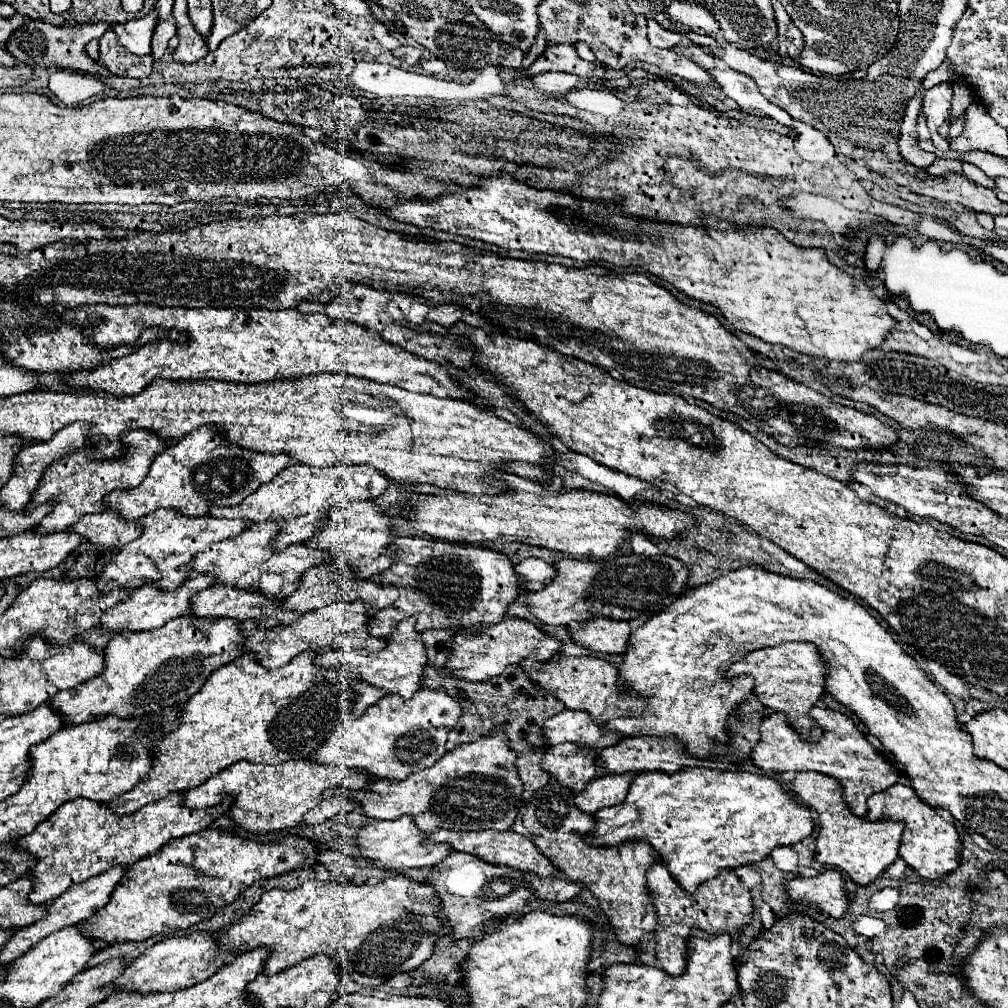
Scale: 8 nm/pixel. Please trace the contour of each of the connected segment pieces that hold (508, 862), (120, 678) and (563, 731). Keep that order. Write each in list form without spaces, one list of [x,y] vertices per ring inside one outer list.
[[[437,830],[433,834],[425,836],[429,842],[443,842],[449,844],[451,850],[457,852],[465,852],[465,854],[473,854],[481,860],[485,860],[487,864],[495,864],[495,866],[507,866],[507,868],[515,868],[519,872],[533,872],[537,876],[551,876],[557,872],[557,868],[539,852],[539,848],[525,836],[517,834],[517,832],[493,832],[493,830],[481,830],[481,832],[455,832],[455,830]]]
[[[191,614],[181,616],[181,618],[175,618],[175,620],[167,622],[165,626],[155,628],[151,632],[149,630],[121,632],[121,634],[113,636],[109,640],[107,648],[103,650],[103,658],[105,658],[103,672],[99,676],[75,686],[73,690],[59,692],[45,704],[51,710],[55,710],[59,716],[63,716],[61,722],[65,726],[93,722],[95,718],[103,718],[103,716],[117,716],[117,718],[133,720],[133,718],[139,718],[139,716],[157,712],[161,708],[175,706],[175,704],[189,700],[189,696],[199,692],[199,688],[205,684],[205,680],[209,678],[209,674],[213,670],[233,662],[241,654],[243,654],[243,636],[241,636],[239,624],[235,620],[203,620],[203,618],[191,618]]]
[[[563,710],[551,716],[543,724],[543,736],[549,746],[571,742],[577,748],[593,748],[603,750],[619,742],[617,732],[607,732],[603,726],[595,724],[587,712],[579,710]]]

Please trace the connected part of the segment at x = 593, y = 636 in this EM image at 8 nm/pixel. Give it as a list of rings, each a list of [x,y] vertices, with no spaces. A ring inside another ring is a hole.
[[[595,618],[567,626],[575,644],[601,654],[623,654],[627,650],[631,626],[629,622]]]

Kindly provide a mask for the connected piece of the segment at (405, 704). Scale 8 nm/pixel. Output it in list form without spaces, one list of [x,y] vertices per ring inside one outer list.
[[[419,688],[415,696],[403,700],[399,696],[383,696],[359,720],[337,724],[331,736],[311,754],[319,764],[337,764],[359,770],[367,776],[405,780],[411,772],[433,766],[447,750],[447,734],[461,716],[461,706],[441,690]]]

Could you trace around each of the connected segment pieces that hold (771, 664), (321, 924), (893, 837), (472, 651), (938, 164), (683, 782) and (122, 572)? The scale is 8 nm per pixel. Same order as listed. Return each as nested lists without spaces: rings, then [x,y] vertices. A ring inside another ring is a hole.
[[[783,642],[779,646],[753,650],[727,668],[727,678],[753,676],[753,694],[759,696],[759,702],[763,702],[763,706],[767,708],[783,712],[791,728],[795,728],[795,732],[799,732],[803,740],[811,742],[819,740],[823,734],[813,722],[813,718],[809,720],[809,710],[825,692],[825,674],[827,664],[821,660],[819,652],[815,650],[815,644],[811,642]]]
[[[393,876],[381,880],[377,886],[343,886],[339,882],[317,882],[309,880],[295,890],[267,890],[261,896],[261,902],[251,908],[251,914],[243,916],[237,924],[221,932],[219,944],[221,950],[229,954],[241,954],[249,948],[267,948],[269,958],[265,960],[263,974],[271,976],[273,972],[295,966],[301,960],[307,960],[317,954],[327,954],[335,958],[339,970],[351,976],[357,984],[367,988],[381,986],[387,978],[399,972],[411,972],[421,966],[431,954],[435,940],[445,932],[443,920],[439,918],[441,906],[435,890],[427,884],[415,884],[407,876]]]
[[[799,772],[789,788],[807,808],[817,812],[819,834],[813,852],[815,860],[845,872],[859,886],[871,884],[877,876],[883,874],[887,866],[897,860],[897,850],[903,834],[901,822],[869,822],[867,818],[853,816],[851,810],[843,804],[843,792],[837,780],[819,772]]]
[[[509,618],[503,620],[487,630],[483,630],[481,634],[455,634],[453,636],[453,644],[451,644],[451,656],[447,658],[447,674],[459,680],[467,680],[467,682],[485,682],[493,676],[499,676],[509,664],[517,664],[523,658],[533,656],[535,652],[535,660],[537,662],[547,662],[551,660],[561,648],[561,642],[557,638],[551,638],[549,634],[541,632],[535,624],[527,622],[527,620],[519,620],[519,618]]]
[[[935,158],[935,162],[925,170],[929,176],[947,176],[947,174],[959,174],[961,172],[961,162],[959,160],[943,160]]]
[[[687,766],[675,774],[643,772],[631,780],[625,802],[603,808],[595,814],[595,828],[587,834],[591,846],[619,846],[629,840],[645,840],[659,854],[677,884],[693,894],[699,884],[715,878],[721,870],[735,870],[739,866],[755,864],[769,856],[777,846],[791,846],[813,832],[813,812],[799,806],[775,780],[737,770],[711,770]]]
[[[159,508],[157,512],[139,518],[137,524],[143,528],[141,536],[117,548],[113,560],[109,560],[103,566],[103,572],[97,576],[95,582],[99,592],[107,594],[115,586],[125,590],[135,590],[141,588],[143,584],[151,584],[159,590],[175,590],[179,588],[179,584],[183,584],[189,578],[187,572],[181,572],[183,564],[187,564],[205,546],[213,542],[221,542],[225,538],[233,538],[247,528],[245,520],[219,520],[211,516],[185,518],[179,512],[165,510],[165,508]]]

